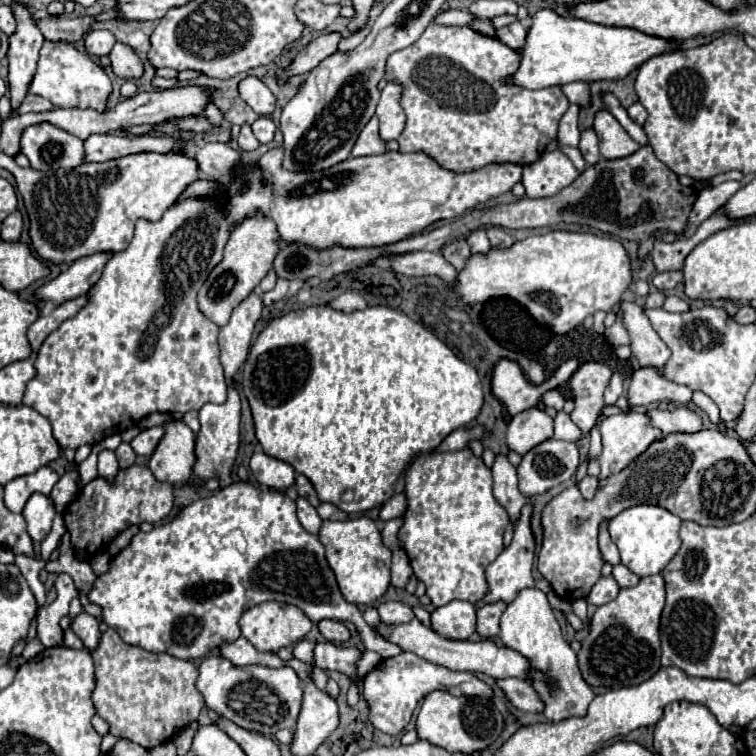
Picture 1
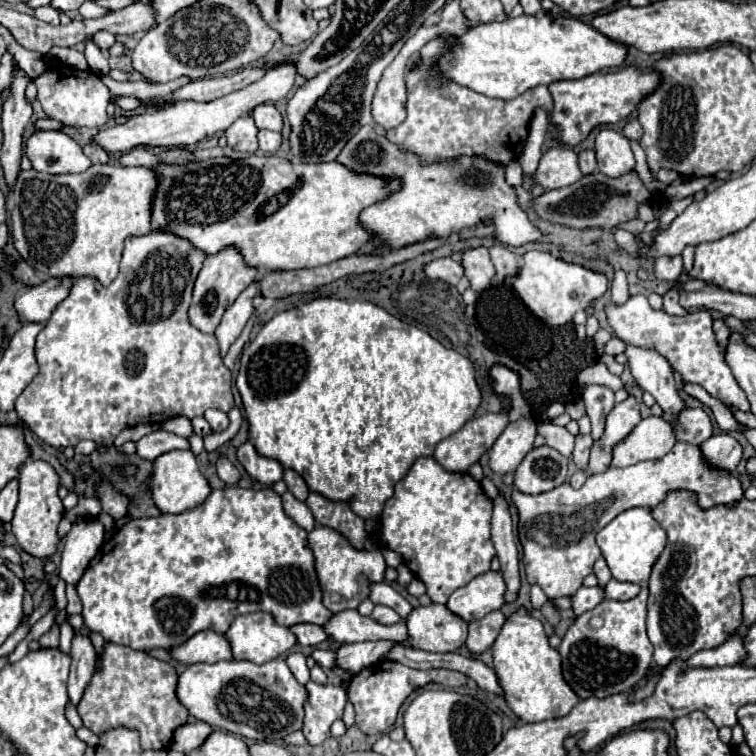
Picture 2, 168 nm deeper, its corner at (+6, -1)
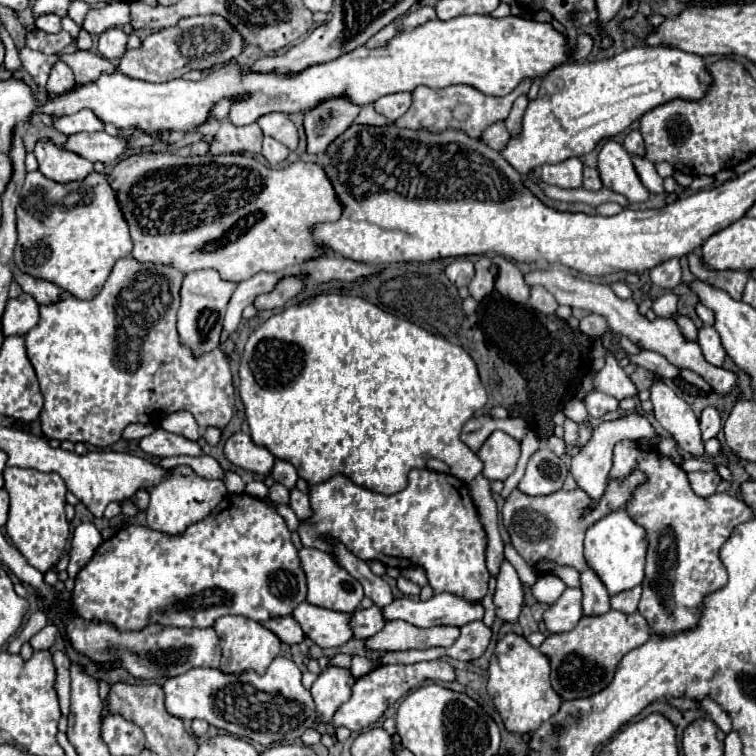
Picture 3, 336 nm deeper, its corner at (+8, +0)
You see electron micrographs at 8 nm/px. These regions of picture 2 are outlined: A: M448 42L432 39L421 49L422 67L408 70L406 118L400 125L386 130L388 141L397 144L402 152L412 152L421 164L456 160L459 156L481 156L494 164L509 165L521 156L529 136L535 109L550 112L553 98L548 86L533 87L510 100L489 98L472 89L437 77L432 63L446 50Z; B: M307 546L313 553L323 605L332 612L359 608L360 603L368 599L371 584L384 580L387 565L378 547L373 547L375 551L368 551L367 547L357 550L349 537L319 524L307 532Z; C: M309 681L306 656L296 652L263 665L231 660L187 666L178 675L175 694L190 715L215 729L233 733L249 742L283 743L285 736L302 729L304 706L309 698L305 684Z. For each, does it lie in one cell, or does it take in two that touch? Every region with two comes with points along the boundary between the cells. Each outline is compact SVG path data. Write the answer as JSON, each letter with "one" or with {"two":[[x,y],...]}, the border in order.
{"A":"one","B":"one","C":{"two":[[286,655],[285,661],[288,669],[304,685]]}}

